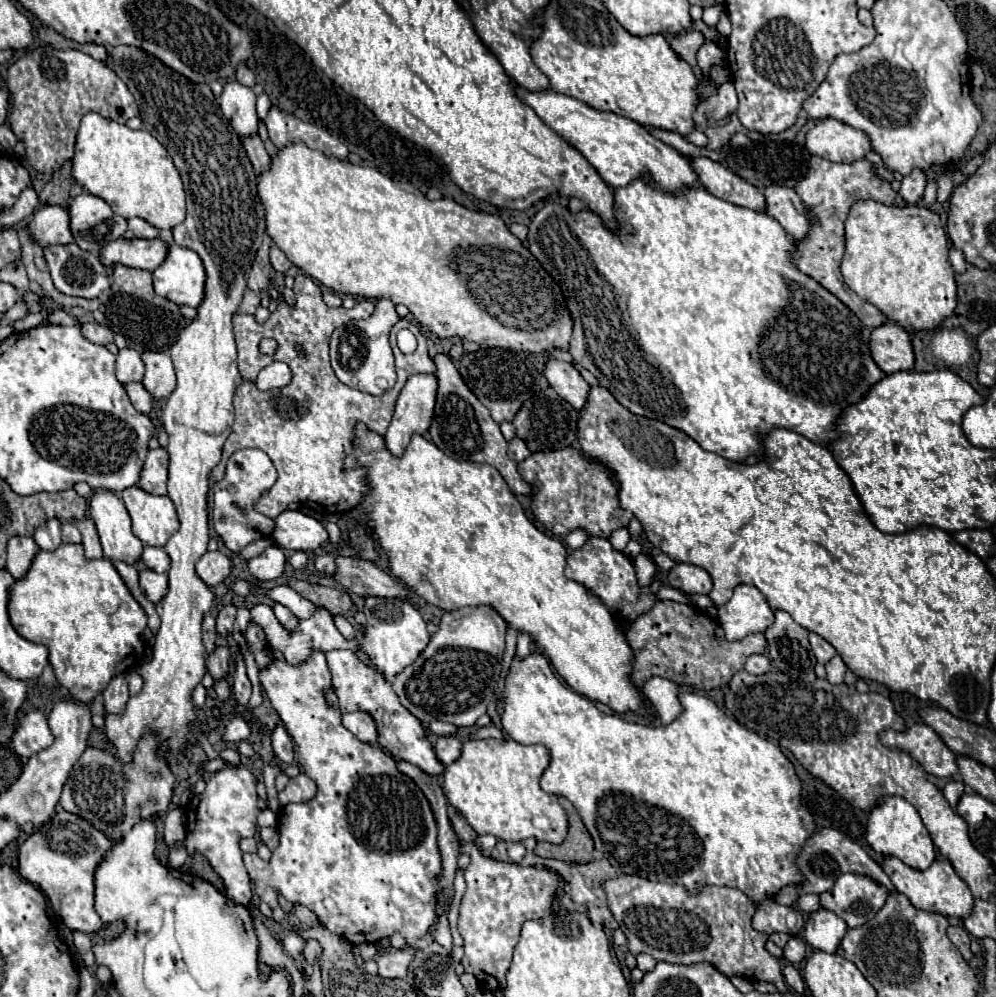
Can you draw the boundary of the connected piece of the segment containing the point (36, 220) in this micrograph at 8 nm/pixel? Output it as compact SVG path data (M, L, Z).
M45 205L29 223L29 239L39 247L67 245L73 241L69 231L69 215L65 207Z

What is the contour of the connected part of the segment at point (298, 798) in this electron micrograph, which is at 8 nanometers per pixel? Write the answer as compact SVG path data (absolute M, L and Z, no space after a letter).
M299 773L297 777L289 779L287 787L279 793L279 805L285 807L287 803L303 803L303 801L311 801L317 793L317 787L315 787L315 781L305 775L305 773Z

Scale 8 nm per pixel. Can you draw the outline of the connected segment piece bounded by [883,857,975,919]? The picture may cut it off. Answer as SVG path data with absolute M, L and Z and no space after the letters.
M885 857L883 871L889 875L897 891L907 895L907 899L911 899L911 903L917 909L933 911L933 913L941 913L947 917L957 917L957 919L965 919L973 911L975 897L971 889L967 887L967 883L955 873L949 861L935 861L927 871L915 871L907 867L905 863L901 863L897 857Z

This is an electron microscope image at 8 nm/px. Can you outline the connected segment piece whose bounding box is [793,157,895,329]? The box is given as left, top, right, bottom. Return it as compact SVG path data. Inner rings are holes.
M811 157L809 161L809 173L805 179L801 179L795 187L799 197L803 199L809 215L811 215L811 231L805 239L795 241L793 251L793 263L799 271L813 277L817 283L821 283L827 291L831 291L835 297L839 297L859 319L863 325L875 329L887 323L889 319L871 303L863 301L855 291L851 291L843 279L841 279L841 259L845 255L845 231L843 223L849 213L849 207L859 199L875 199L885 205L895 203L895 191L891 185L877 175L873 165L867 159L855 161L855 163L833 163L823 157Z

